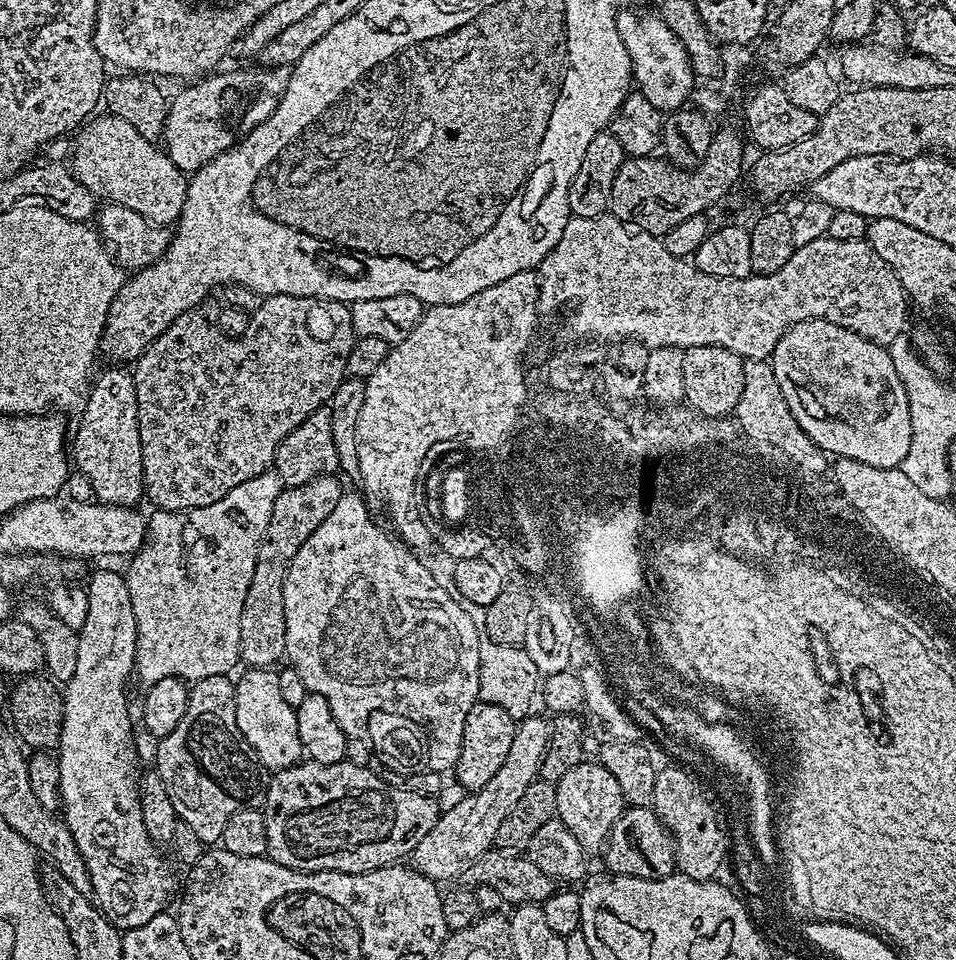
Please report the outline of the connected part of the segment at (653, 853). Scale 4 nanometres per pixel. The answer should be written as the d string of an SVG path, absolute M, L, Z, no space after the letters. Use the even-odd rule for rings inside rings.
M625 807L604 843L603 856L604 864L608 867L605 869L614 876L657 880L677 871L676 843L651 808Z

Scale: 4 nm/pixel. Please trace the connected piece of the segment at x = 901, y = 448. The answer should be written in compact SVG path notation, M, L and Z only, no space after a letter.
M803 320L797 324L792 324L782 334L778 346L774 346L770 363L774 370L774 378L778 378L778 387L782 389L782 398L786 398L786 406L790 406L790 414L798 422L798 426L805 434L816 443L820 451L827 453L829 457L839 458L841 460L854 460L862 462L866 466L878 466L879 468L898 468L903 459L906 458L908 449L910 449L911 438L911 418L910 405L907 401L906 389L898 378L897 371L894 370L894 363L890 360L890 354L887 347L882 344L876 344L872 340L862 338L854 334L854 330L846 330L834 322L825 320Z

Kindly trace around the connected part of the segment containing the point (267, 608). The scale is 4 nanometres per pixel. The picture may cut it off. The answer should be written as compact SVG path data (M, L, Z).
M335 475L319 476L302 486L285 487L278 502L274 502L274 514L270 514L270 526L266 526L264 540L258 550L254 566L254 578L250 578L250 590L246 590L246 602L242 602L240 623L240 658L253 668L271 669L286 656L286 610L284 609L284 583L290 562L298 554L298 546L326 522L330 510L338 506L345 489L340 488Z

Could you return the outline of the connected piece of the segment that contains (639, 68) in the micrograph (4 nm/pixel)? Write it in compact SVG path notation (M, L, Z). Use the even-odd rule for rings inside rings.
M621 10L617 12L616 25L618 26L618 34L624 43L624 50L630 54L632 59L632 78L635 87L652 105L665 114L685 107L689 103L694 89L697 87L698 77L692 71L692 63L682 46L682 42L678 42L678 38L674 38L674 32L670 30L670 26L666 26L666 22L660 20L659 15L639 16L636 12L628 11Z

